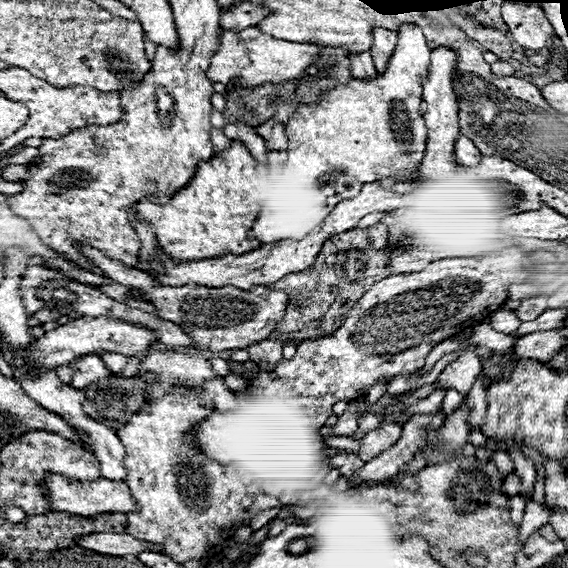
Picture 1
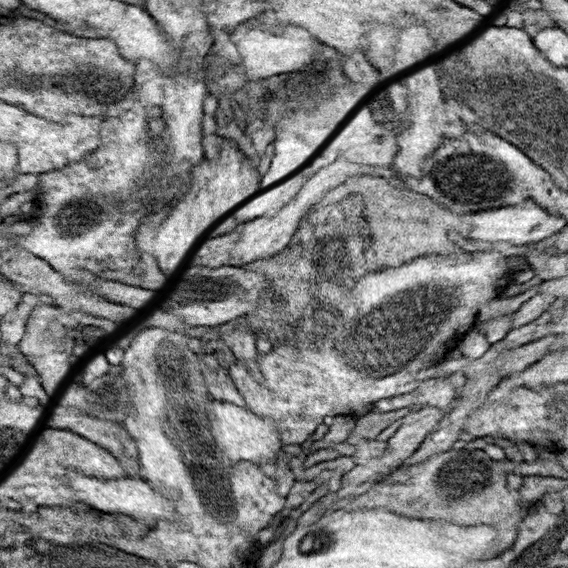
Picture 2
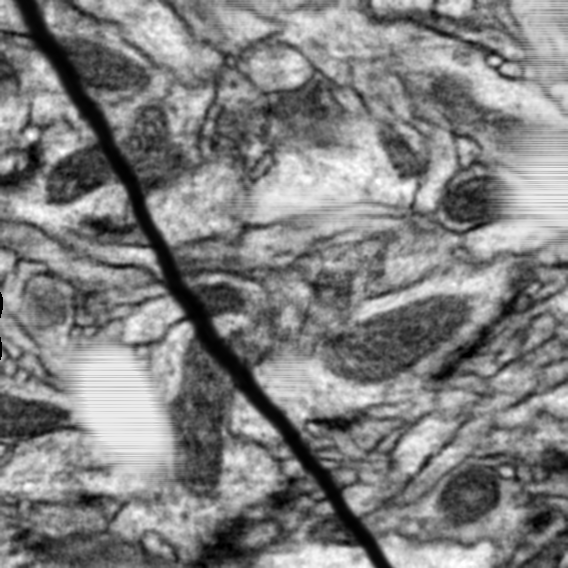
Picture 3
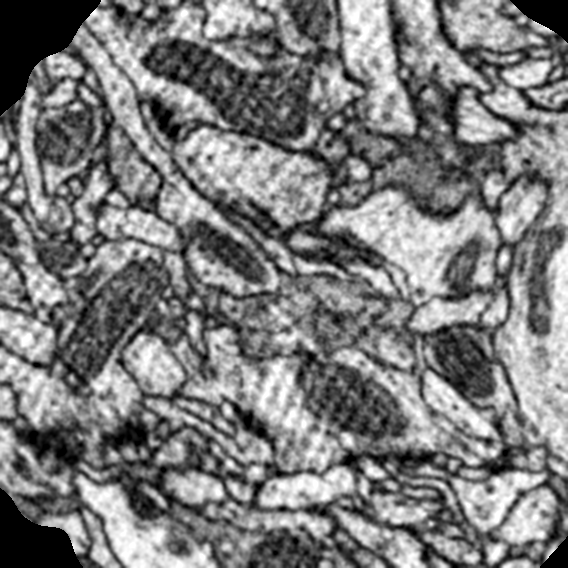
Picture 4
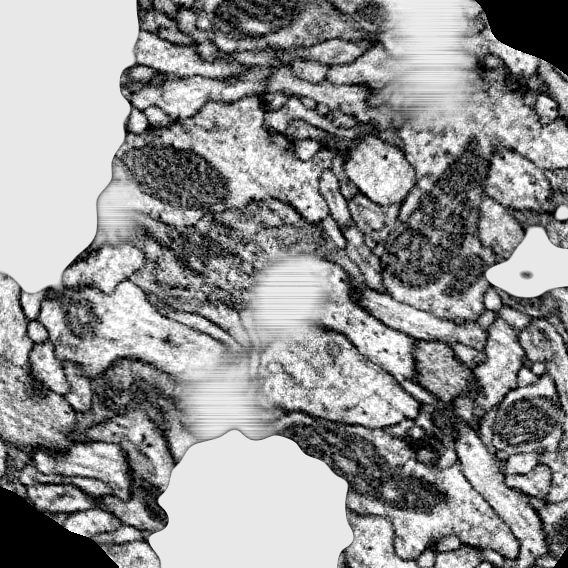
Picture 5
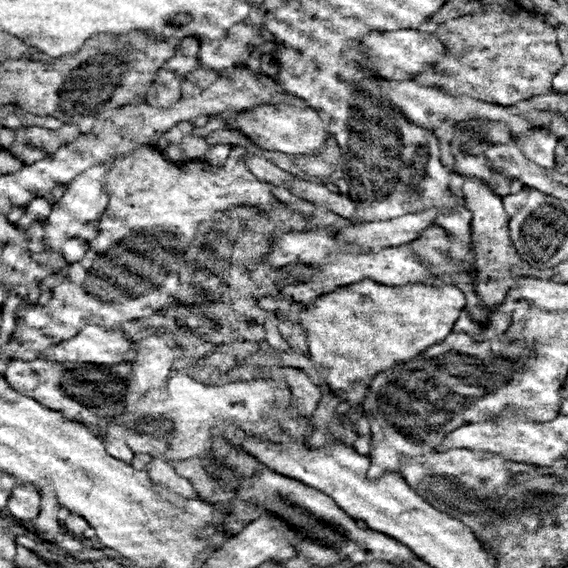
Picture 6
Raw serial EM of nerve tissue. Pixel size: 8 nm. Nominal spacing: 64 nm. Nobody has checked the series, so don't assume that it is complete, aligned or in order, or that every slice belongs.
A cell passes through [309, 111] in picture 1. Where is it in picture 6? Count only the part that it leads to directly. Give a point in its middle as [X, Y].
[172, 422]

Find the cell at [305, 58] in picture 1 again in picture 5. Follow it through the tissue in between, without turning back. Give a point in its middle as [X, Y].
[104, 462]

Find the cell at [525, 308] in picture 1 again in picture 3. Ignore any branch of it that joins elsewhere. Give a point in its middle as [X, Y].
[510, 353]

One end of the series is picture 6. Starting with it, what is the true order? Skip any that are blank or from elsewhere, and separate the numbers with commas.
6, 5, 4, 3, 2, 1

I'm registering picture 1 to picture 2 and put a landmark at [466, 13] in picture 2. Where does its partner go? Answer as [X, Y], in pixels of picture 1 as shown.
[456, 31]

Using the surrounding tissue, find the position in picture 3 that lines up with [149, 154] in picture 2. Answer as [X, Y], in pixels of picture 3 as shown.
[135, 138]

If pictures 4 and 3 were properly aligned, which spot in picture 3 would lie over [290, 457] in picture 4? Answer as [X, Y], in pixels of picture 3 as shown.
[391, 422]

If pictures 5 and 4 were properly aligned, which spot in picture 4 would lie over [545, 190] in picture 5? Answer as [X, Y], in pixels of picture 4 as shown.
[3, 332]

